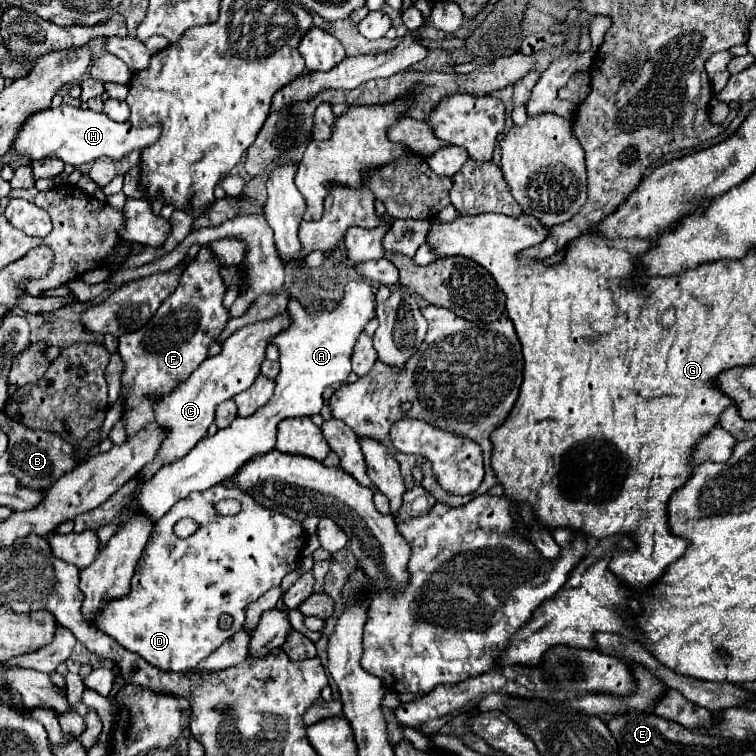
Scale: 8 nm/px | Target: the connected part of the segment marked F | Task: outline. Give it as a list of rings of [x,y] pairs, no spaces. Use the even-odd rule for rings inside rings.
[[[203,245],[197,257],[183,269],[177,289],[161,303],[151,321],[145,327],[119,337],[119,355],[125,363],[121,373],[121,395],[127,437],[133,437],[155,423],[153,405],[189,379],[189,375],[207,359],[209,345],[217,341],[231,319],[229,309],[223,305],[225,283],[219,275],[221,267],[223,265],[211,247]]]

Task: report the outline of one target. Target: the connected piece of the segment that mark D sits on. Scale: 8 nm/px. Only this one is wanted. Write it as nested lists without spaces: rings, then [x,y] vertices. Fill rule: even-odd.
[[[215,485],[207,491],[191,493],[189,497],[173,505],[173,509],[169,509],[169,513],[165,513],[165,517],[155,523],[151,541],[147,543],[139,565],[135,567],[131,591],[121,599],[107,601],[103,609],[95,615],[95,623],[119,645],[141,655],[157,669],[191,671],[205,657],[217,651],[229,637],[233,637],[237,629],[243,627],[245,607],[259,599],[259,595],[263,595],[267,589],[277,587],[281,579],[297,567],[303,547],[305,533],[301,529],[301,523],[257,505],[249,495],[241,493],[239,489],[225,489],[221,485]],[[223,499],[237,499],[241,503],[241,511],[231,517],[219,515],[215,511],[215,503]],[[183,517],[191,517],[199,523],[199,529],[187,539],[181,539],[173,533],[173,525]],[[221,613],[229,613],[233,617],[233,625],[227,631],[217,629],[217,619]]]

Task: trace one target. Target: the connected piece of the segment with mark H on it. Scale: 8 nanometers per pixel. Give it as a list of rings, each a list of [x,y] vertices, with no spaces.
[[[59,105],[57,109],[45,109],[41,113],[35,113],[25,121],[21,133],[17,135],[17,141],[13,143],[13,149],[17,149],[21,155],[29,159],[45,159],[45,157],[57,157],[63,163],[69,163],[73,167],[79,167],[83,163],[93,163],[99,157],[109,157],[113,161],[119,161],[133,149],[143,151],[145,147],[151,147],[157,137],[161,135],[161,127],[133,127],[129,121],[117,123],[109,119],[105,113],[95,113],[91,109],[79,109],[71,105]]]

